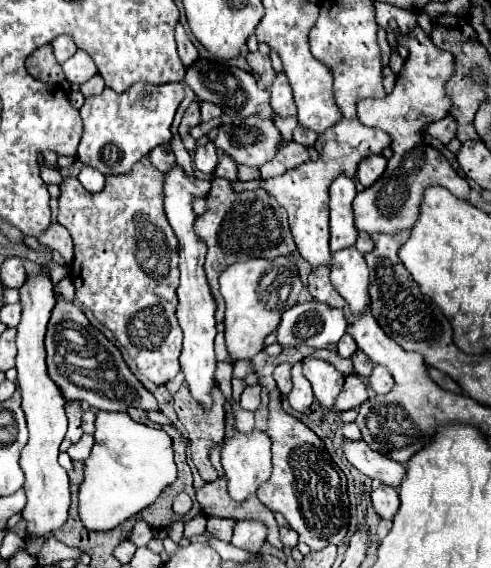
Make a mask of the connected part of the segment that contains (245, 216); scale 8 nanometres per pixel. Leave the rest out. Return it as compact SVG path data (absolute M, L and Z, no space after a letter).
M212 178L212 190L208 194L208 210L196 218L194 232L196 236L208 246L206 252L206 278L212 290L212 296L216 300L216 322L220 324L224 320L224 302L218 292L218 276L224 270L224 266L230 266L238 260L250 260L250 258L276 258L276 256L292 256L296 250L288 220L284 216L284 208L272 200L266 192L252 190L234 194L230 188L230 182L224 178Z

